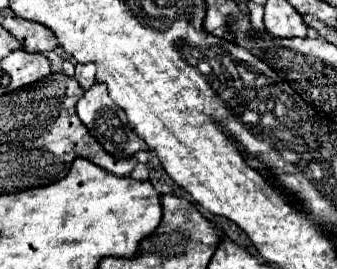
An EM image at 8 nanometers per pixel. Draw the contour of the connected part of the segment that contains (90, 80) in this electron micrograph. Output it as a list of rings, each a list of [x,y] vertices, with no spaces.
[[[76,64],[76,80],[78,84],[88,90],[92,84],[94,84],[94,72],[96,72],[96,66],[94,64]]]

